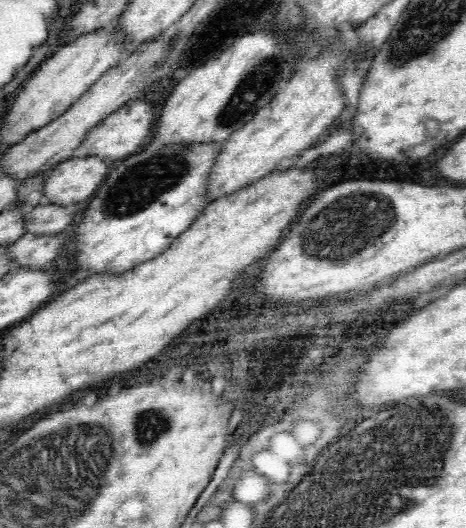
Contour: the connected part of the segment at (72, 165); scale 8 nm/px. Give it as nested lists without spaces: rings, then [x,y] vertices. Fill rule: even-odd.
[[[78,154],[45,176],[43,201],[58,207],[83,205],[98,190],[111,168],[97,156]]]

